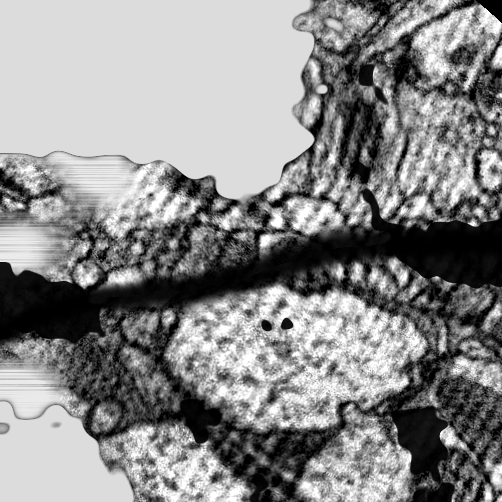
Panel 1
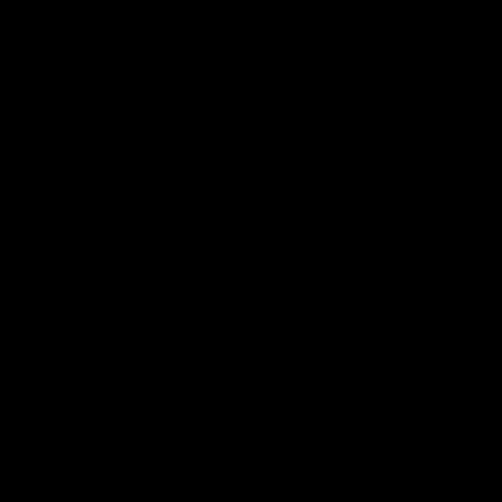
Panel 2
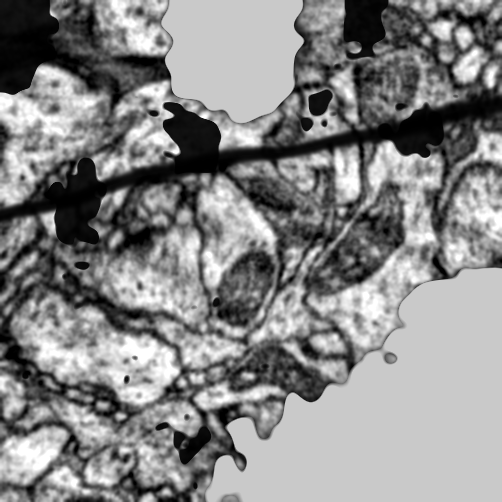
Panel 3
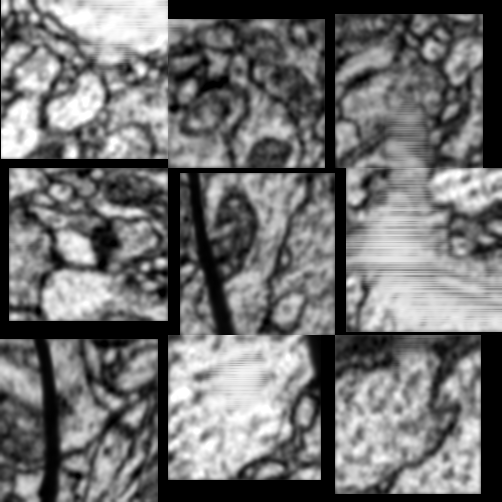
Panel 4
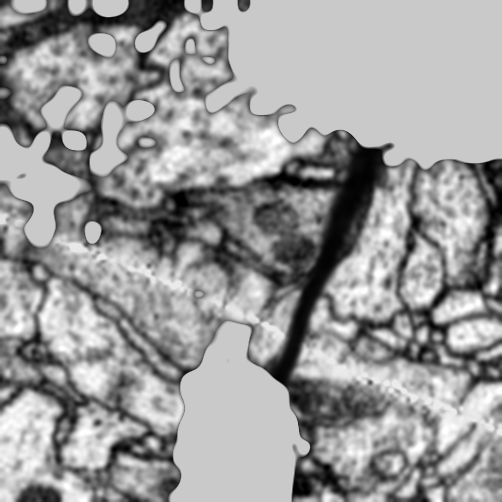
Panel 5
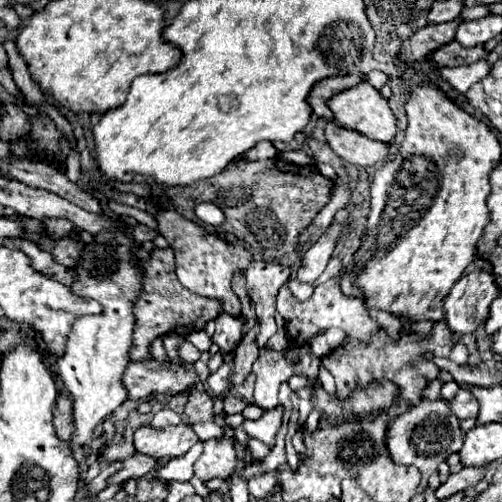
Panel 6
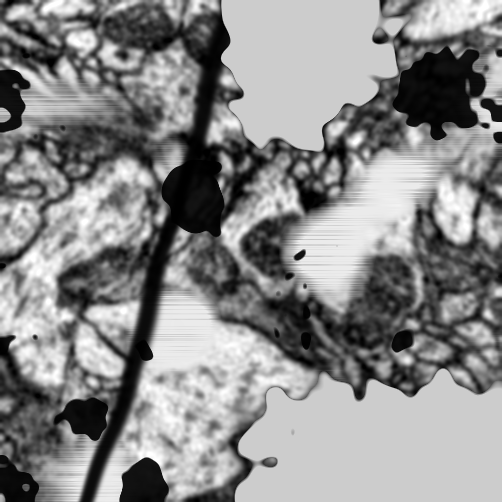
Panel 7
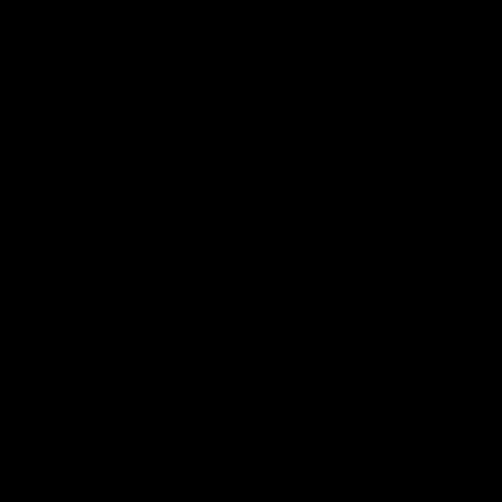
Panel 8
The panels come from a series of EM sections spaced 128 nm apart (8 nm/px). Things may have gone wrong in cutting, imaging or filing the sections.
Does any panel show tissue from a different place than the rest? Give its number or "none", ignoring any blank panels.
none

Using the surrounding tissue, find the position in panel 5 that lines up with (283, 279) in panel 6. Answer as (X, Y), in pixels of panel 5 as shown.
(295, 291)

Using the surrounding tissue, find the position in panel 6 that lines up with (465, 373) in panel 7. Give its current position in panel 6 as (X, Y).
(25, 196)

